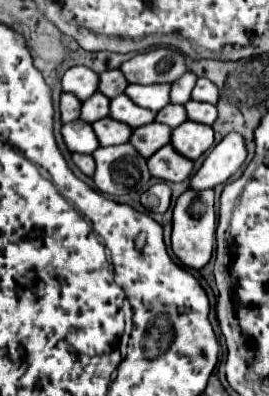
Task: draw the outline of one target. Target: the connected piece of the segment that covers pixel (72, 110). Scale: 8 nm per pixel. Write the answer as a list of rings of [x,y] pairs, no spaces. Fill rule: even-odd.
[[[61,94],[59,110],[61,110],[61,124],[73,122],[73,120],[77,120],[77,118],[79,118],[79,114],[81,114],[81,102],[79,102],[75,96]]]

